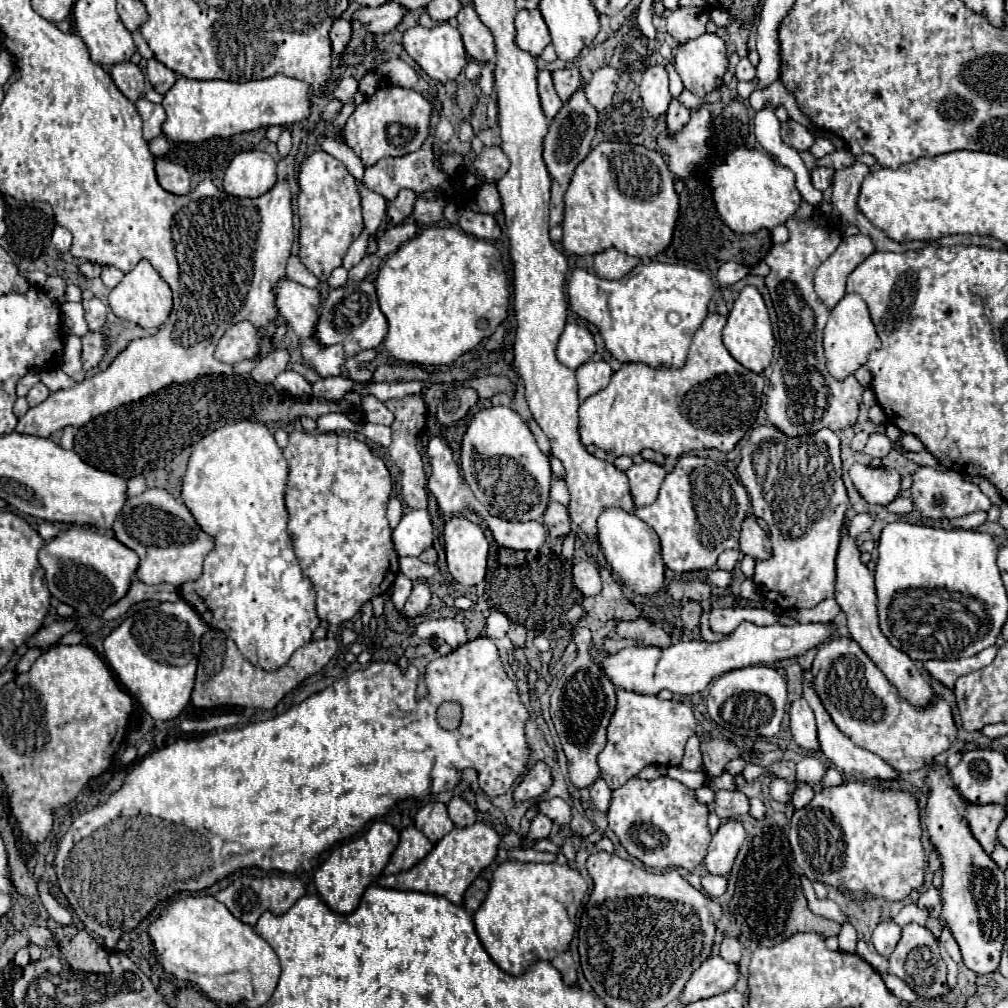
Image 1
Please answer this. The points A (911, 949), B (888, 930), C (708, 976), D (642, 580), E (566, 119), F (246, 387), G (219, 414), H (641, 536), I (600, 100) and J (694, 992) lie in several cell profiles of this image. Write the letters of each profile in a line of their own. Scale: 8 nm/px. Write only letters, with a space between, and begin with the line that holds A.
A
B
C J
D H
E
F G
I

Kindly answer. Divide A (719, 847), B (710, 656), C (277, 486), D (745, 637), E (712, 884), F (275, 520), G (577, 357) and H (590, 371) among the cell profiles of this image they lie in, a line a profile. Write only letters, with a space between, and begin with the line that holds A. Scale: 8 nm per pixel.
A
B D
C F
E
G
H

